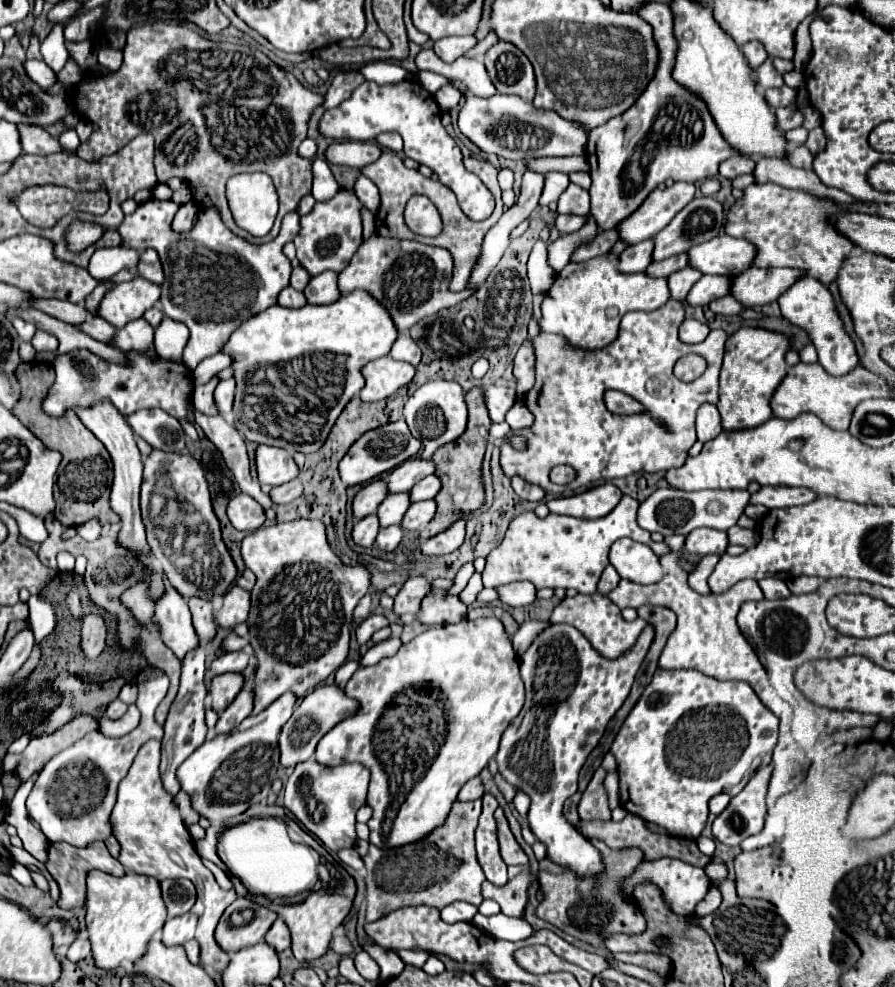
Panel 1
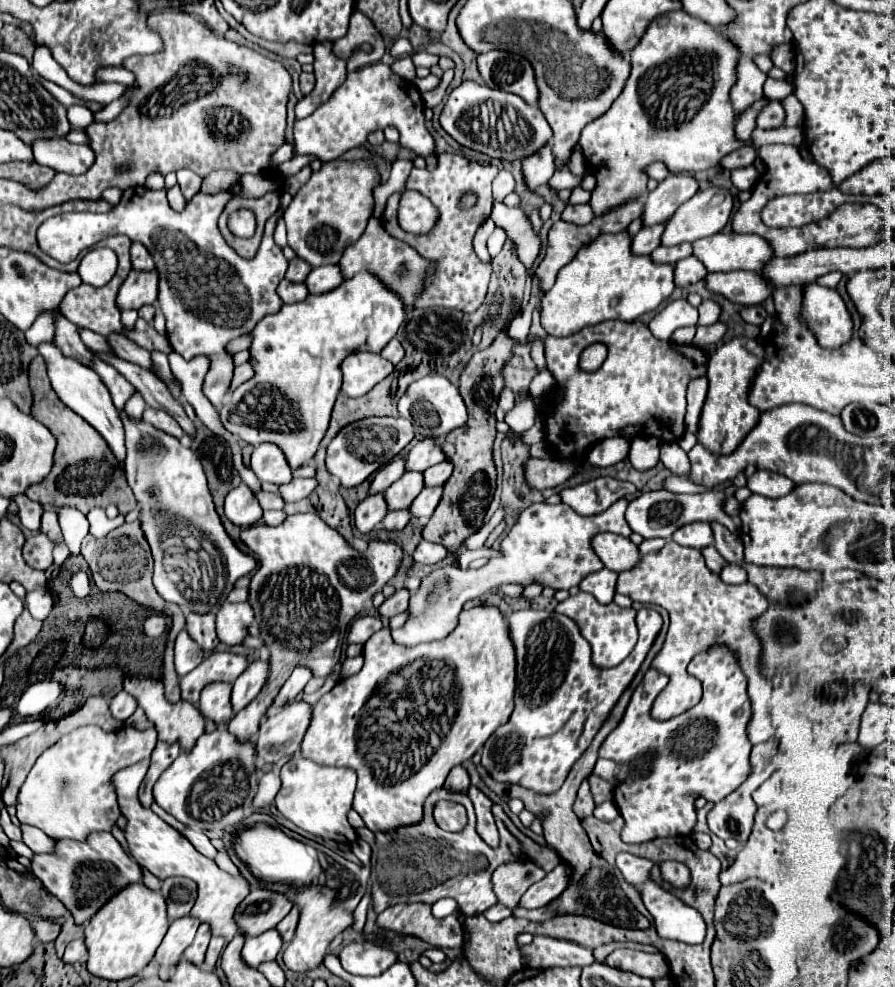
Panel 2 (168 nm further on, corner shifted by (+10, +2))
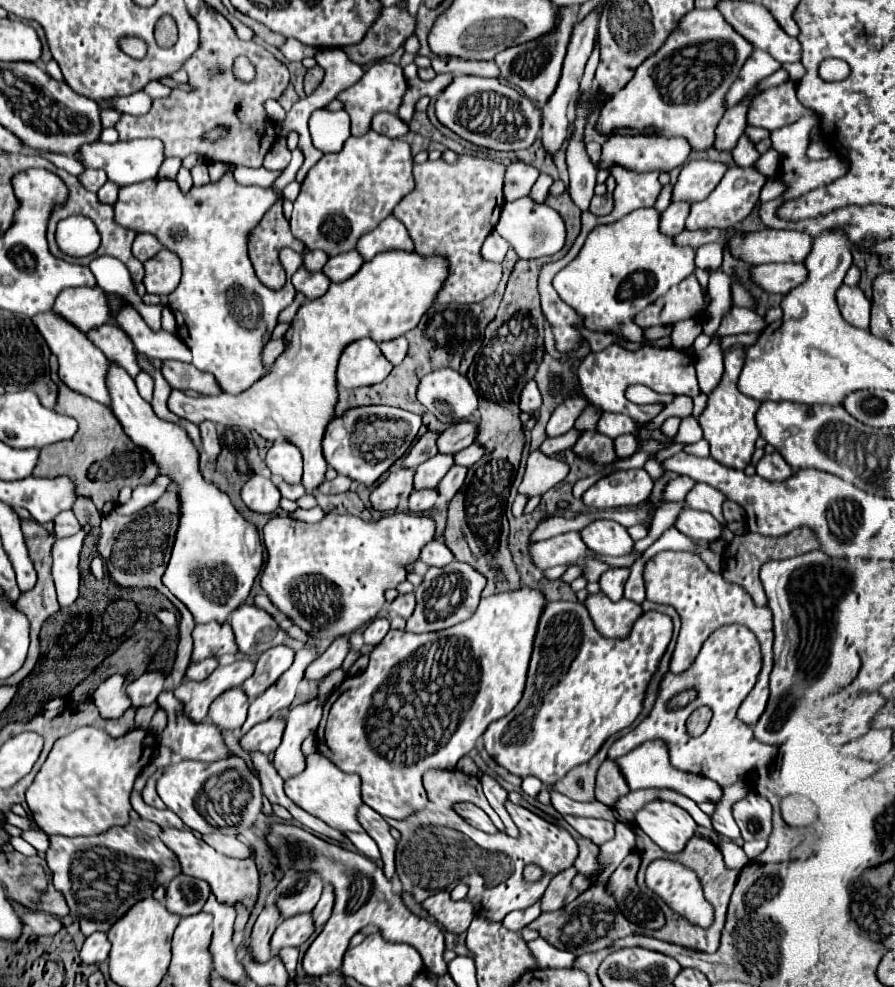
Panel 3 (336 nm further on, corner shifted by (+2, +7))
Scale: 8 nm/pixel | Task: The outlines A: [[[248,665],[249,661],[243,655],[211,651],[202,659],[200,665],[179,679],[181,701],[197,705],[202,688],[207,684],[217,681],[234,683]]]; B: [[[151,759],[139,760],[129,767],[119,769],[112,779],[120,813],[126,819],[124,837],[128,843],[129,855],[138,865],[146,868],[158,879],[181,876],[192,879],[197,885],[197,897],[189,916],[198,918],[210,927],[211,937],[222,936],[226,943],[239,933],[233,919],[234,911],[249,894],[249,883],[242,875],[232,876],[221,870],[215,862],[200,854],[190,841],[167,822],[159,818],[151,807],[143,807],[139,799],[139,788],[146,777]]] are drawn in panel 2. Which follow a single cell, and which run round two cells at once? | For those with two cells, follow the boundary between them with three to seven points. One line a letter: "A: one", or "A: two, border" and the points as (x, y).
A: one
B: one

